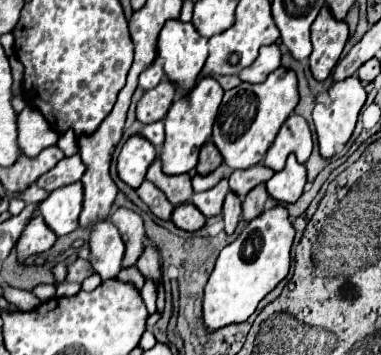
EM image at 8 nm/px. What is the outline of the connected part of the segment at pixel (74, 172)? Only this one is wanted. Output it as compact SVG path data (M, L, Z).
M74 154L70 158L62 158L52 170L48 170L46 174L42 174L42 178L38 178L38 186L44 188L46 192L52 192L60 186L66 186L66 184L72 184L72 182L78 182L84 174L86 166L82 164L80 160L80 154Z

